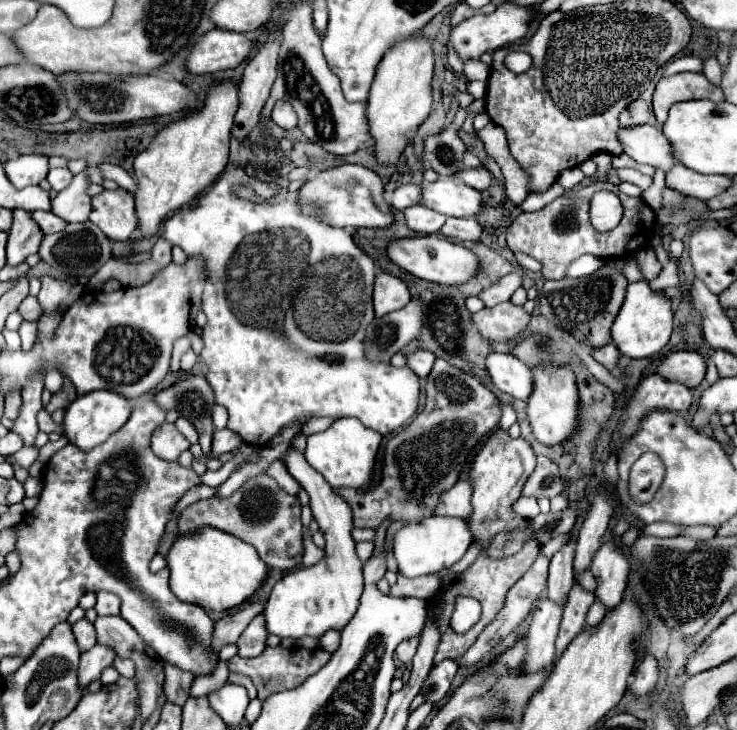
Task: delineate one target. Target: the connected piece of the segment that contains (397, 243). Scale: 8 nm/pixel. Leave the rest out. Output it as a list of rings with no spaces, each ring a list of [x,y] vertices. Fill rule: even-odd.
[[[414,236],[414,238],[402,238],[392,240],[388,244],[388,256],[394,264],[398,264],[402,270],[414,274],[416,278],[438,282],[438,284],[466,284],[478,274],[478,258],[472,250],[464,248],[462,244],[454,244],[446,238],[438,236]]]

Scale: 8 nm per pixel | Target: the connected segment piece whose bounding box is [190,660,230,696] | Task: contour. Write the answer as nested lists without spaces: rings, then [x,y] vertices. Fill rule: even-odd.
[[[220,660],[218,662],[218,668],[214,670],[212,676],[196,676],[194,678],[194,684],[192,684],[192,696],[208,696],[210,692],[218,690],[226,680],[228,680],[228,662],[226,660]]]

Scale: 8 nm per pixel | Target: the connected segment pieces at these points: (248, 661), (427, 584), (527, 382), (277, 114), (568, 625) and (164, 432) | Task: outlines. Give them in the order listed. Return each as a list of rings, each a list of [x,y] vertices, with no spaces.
[[[268,646],[256,658],[240,658],[240,656],[234,656],[230,660],[230,670],[234,668],[236,672],[242,672],[242,674],[250,676],[252,682],[254,682],[254,686],[258,688],[258,698],[260,700],[266,700],[274,692],[282,692],[282,690],[290,690],[290,688],[300,686],[310,674],[318,672],[328,660],[330,660],[330,654],[326,650],[322,650],[322,648],[302,650],[302,648],[284,648],[284,646],[270,648]]]
[[[398,574],[398,582],[390,586],[390,594],[392,596],[416,596],[416,598],[426,600],[438,588],[440,588],[440,582],[434,574],[420,576],[420,578],[402,578],[402,574]]]
[[[490,352],[486,356],[486,370],[494,386],[514,398],[526,400],[532,392],[532,374],[522,360],[512,354]]]
[[[278,100],[278,102],[274,104],[272,118],[278,118],[278,126],[284,128],[284,130],[292,130],[292,128],[296,128],[296,124],[298,124],[298,118],[296,118],[294,108],[292,108],[288,102],[284,102],[284,100]]]
[[[578,582],[572,586],[568,594],[568,604],[564,608],[564,618],[560,624],[558,640],[556,640],[556,656],[564,652],[564,648],[584,630],[586,612],[590,610],[590,604],[594,604],[594,594],[586,592]]]
[[[164,422],[152,434],[152,450],[162,460],[176,460],[188,448],[190,448],[190,442],[184,438],[184,434],[178,432],[174,424]]]

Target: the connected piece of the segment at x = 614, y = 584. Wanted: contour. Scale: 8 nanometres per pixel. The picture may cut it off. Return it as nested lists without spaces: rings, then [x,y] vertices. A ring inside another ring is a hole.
[[[612,540],[602,544],[600,550],[594,554],[594,560],[590,562],[590,572],[596,580],[598,602],[602,602],[606,610],[618,606],[624,598],[630,564]]]

